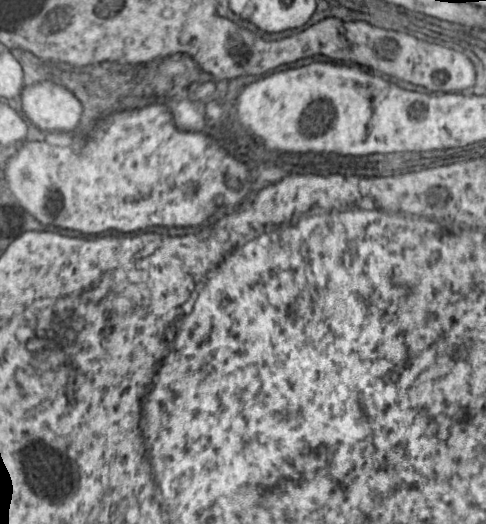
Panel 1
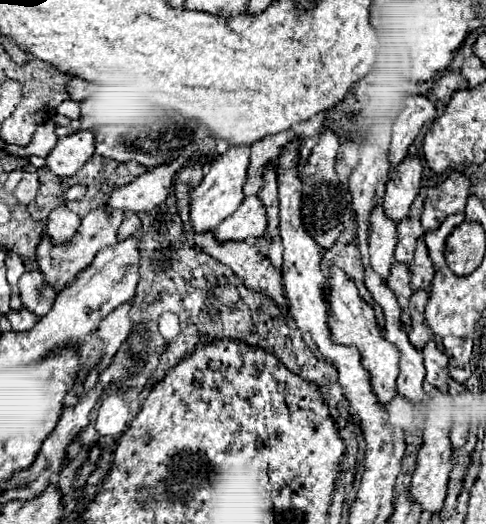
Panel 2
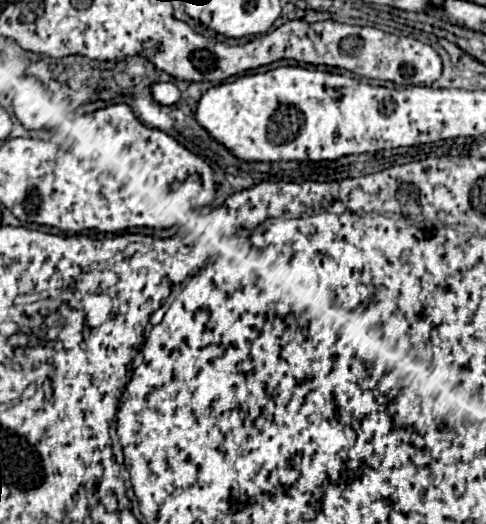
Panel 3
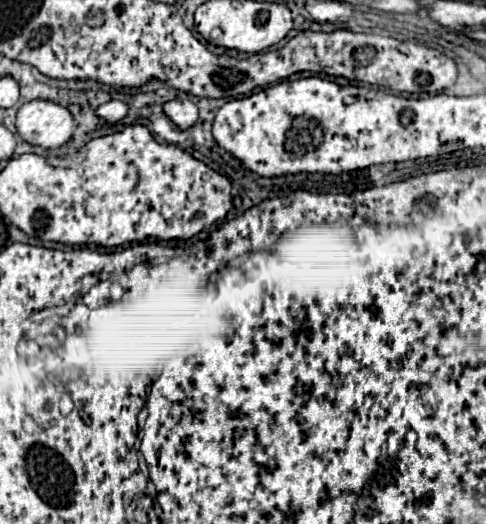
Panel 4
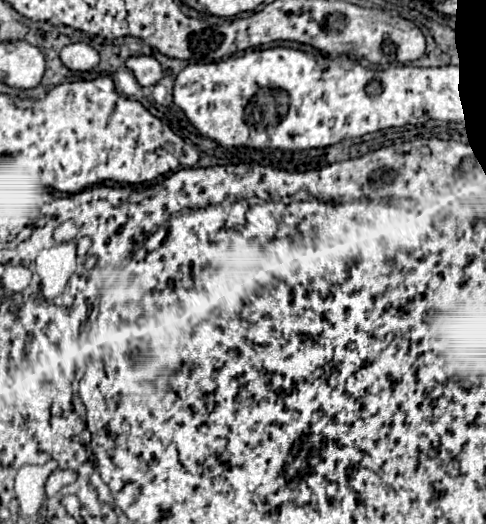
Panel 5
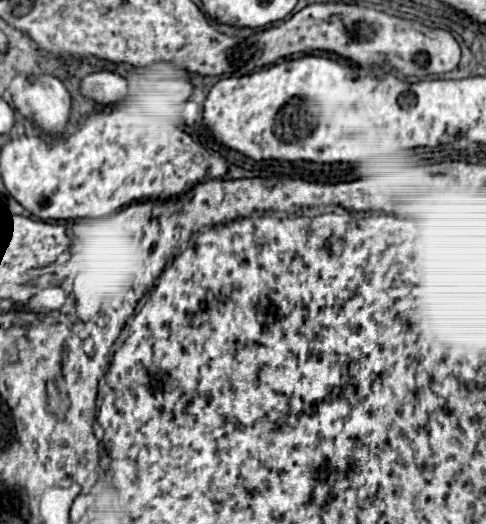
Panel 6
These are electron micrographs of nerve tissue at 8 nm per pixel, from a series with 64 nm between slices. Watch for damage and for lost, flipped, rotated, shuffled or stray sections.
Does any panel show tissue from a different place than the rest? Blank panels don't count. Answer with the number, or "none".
2

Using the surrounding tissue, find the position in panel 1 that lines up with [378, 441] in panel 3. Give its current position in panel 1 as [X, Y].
[402, 431]

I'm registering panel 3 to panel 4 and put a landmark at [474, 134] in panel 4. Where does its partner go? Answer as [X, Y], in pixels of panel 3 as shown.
[455, 126]

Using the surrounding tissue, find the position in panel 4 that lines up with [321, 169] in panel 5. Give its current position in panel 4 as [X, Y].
[364, 192]

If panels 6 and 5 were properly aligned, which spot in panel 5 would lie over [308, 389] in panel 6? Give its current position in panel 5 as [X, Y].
[289, 367]

